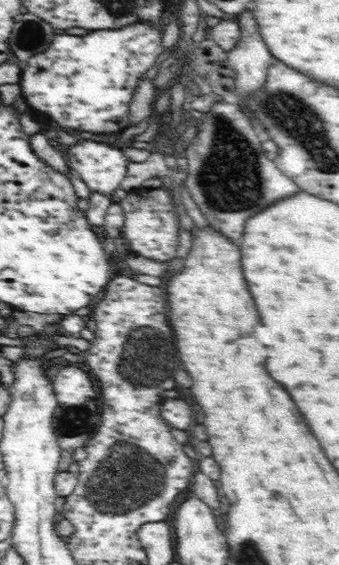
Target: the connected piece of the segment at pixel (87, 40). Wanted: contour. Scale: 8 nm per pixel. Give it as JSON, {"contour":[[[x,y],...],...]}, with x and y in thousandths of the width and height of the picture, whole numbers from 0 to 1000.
{"contour":[[[401,39],[383,42],[383,46],[360,46],[348,53],[298,53],[298,55],[265,55],[251,62],[206,62],[206,60],[171,60],[159,64],[159,71],[147,76],[147,81],[121,92],[103,96],[94,103],[86,103],[83,110],[53,108],[62,122],[62,140],[56,150],[62,152],[62,168],[80,181],[80,188],[91,198],[103,200],[109,207],[133,218],[165,219],[186,230],[236,230],[236,234],[265,234],[265,237],[298,237],[298,239],[345,239],[366,227],[375,227],[381,214],[381,184],[395,170],[395,159],[407,152],[407,145],[419,142],[419,135],[431,131],[434,124],[442,124],[457,115],[460,103],[472,99],[487,88],[478,80],[478,58],[460,51],[463,46],[445,46],[440,39]]]}

